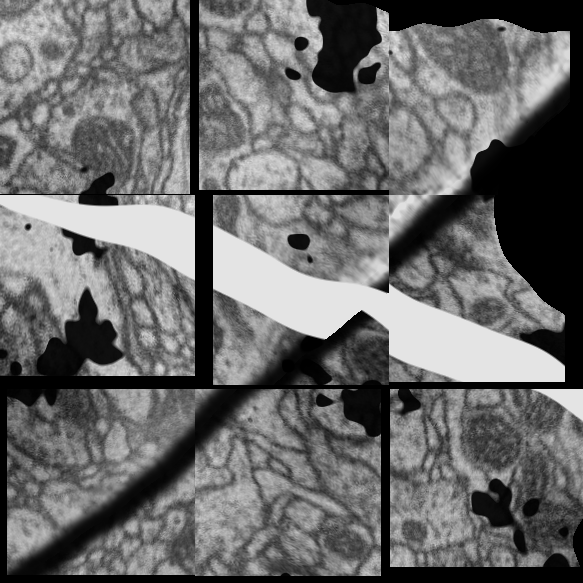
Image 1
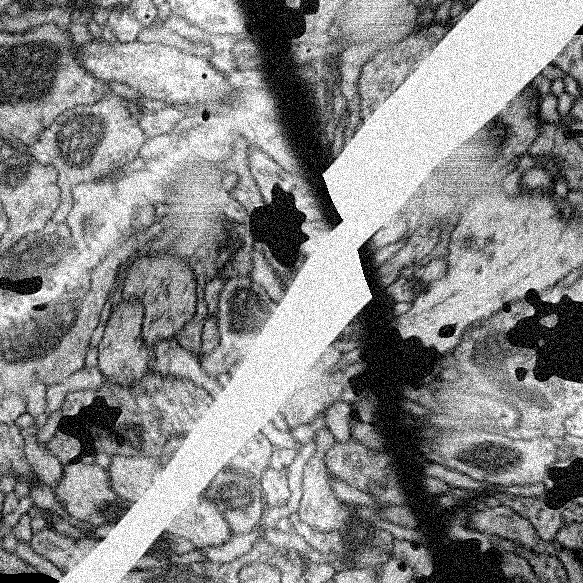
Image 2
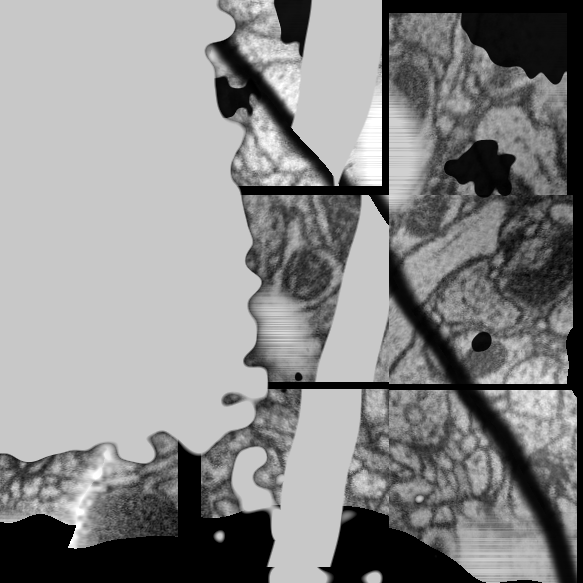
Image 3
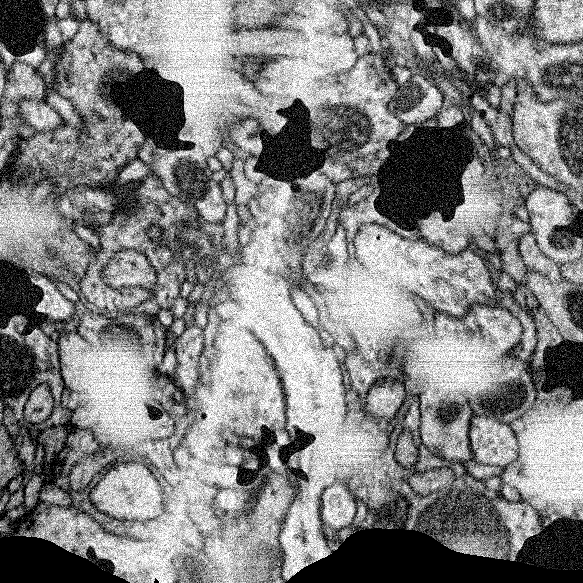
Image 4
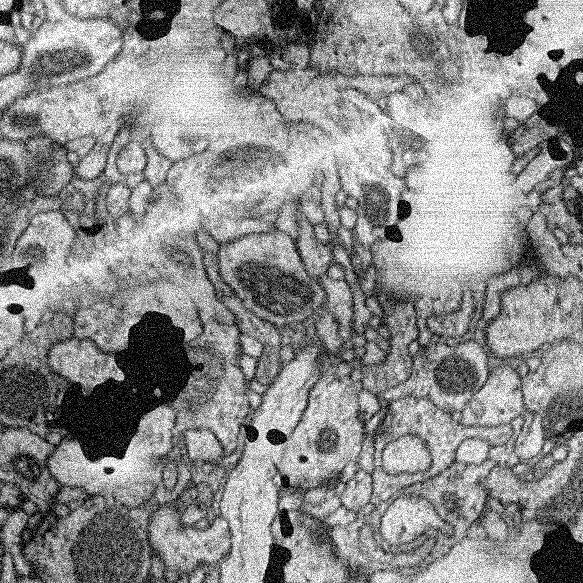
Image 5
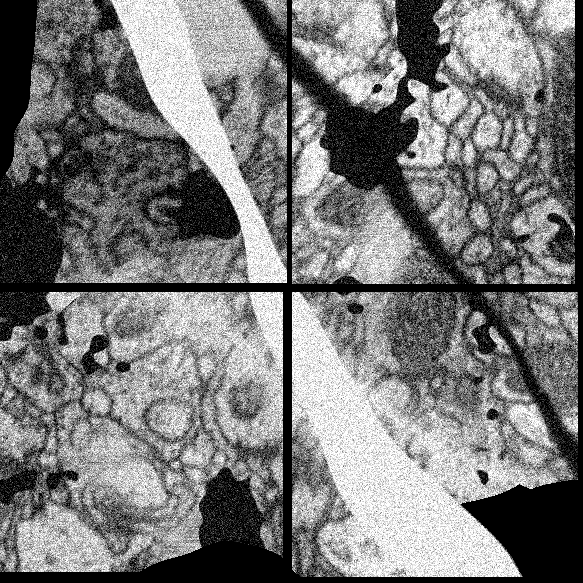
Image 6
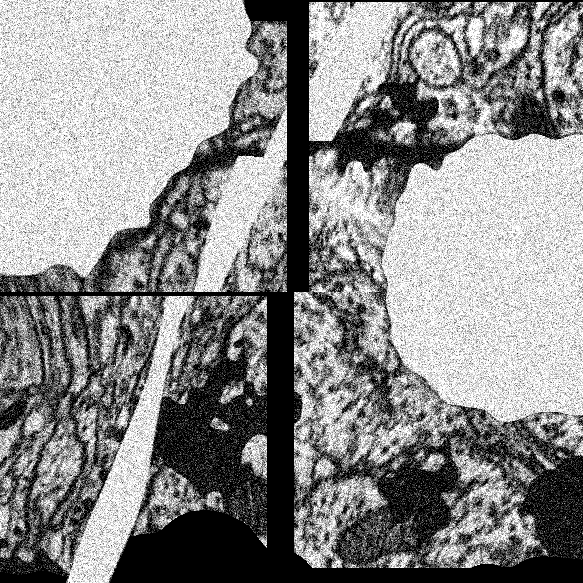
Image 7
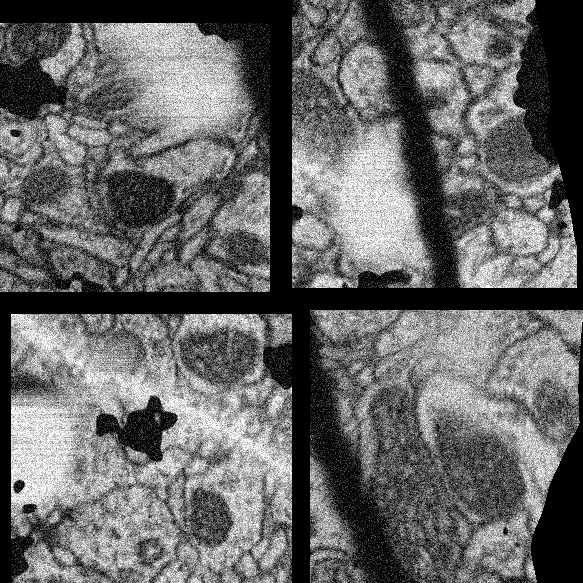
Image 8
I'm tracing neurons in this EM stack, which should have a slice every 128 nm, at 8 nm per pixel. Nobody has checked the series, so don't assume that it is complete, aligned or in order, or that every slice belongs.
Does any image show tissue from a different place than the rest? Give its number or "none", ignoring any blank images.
7

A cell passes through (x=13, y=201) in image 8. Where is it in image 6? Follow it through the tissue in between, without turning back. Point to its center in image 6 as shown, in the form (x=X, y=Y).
(x=116, y=112)

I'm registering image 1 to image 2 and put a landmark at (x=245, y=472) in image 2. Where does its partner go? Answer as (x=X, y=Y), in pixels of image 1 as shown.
(x=332, y=513)

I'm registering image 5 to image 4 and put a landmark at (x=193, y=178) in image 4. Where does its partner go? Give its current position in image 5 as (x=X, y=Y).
(x=373, y=216)

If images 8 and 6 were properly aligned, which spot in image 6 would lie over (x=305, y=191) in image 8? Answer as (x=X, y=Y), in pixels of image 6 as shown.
(x=384, y=360)

